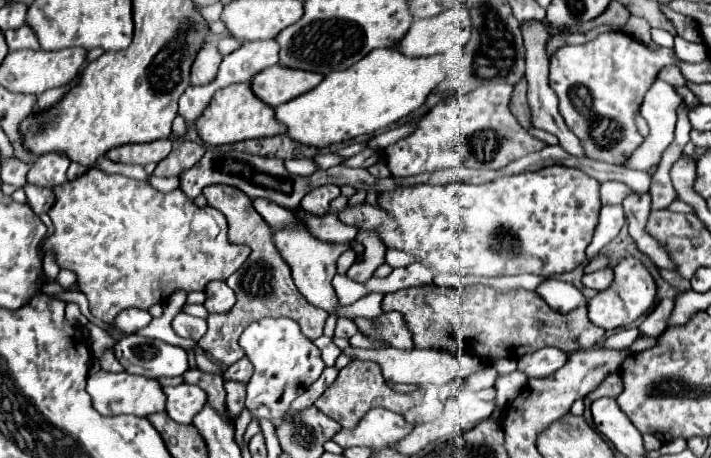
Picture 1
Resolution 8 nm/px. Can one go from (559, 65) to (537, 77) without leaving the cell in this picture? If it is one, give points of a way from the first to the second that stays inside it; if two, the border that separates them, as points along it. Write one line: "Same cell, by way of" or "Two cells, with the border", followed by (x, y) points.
Two cells, with the border (549, 56), (550, 88), (556, 93), (556, 96), (558, 97), (558, 110), (560, 111), (562, 118), (564, 119), (565, 125), (579, 138), (581, 144)

